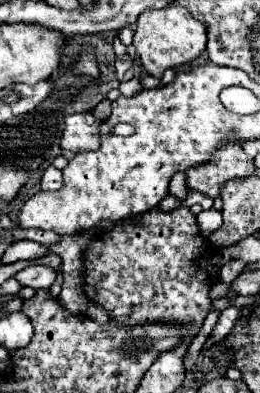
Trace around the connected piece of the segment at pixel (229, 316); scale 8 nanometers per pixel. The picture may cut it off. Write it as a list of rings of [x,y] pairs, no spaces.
[[[228,307],[228,309],[224,309],[222,313],[220,313],[220,317],[218,317],[218,323],[216,323],[216,327],[214,327],[214,335],[212,335],[212,341],[210,343],[206,343],[204,345],[204,349],[208,349],[208,347],[212,347],[214,343],[218,343],[218,341],[222,341],[230,331],[232,331],[232,327],[234,327],[234,323],[236,323],[236,319],[240,317],[240,307]]]

